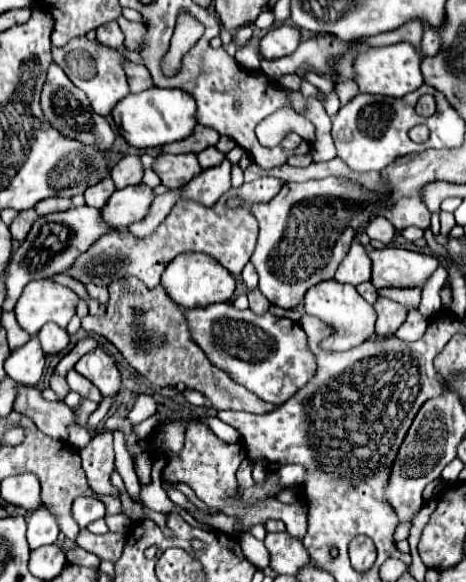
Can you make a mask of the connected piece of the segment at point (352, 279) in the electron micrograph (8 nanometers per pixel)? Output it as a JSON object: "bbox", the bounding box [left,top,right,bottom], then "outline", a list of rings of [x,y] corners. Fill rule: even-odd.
{"bbox":[336,221,372,285],"outline":[[[368,221],[362,223],[362,227],[356,229],[356,235],[352,239],[352,247],[348,251],[348,255],[344,257],[344,261],[340,263],[338,271],[336,271],[336,281],[340,283],[350,283],[350,285],[358,285],[364,281],[370,281],[370,273],[372,273],[372,263],[370,257],[366,253],[366,249],[360,245],[360,235],[364,233]]]}

